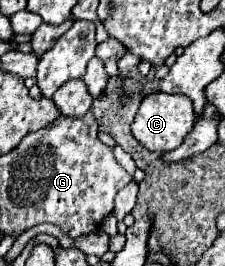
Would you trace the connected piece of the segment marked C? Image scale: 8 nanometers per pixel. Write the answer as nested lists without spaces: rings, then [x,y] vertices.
[[[156,92],[142,100],[142,104],[136,112],[136,118],[132,122],[132,134],[148,150],[158,150],[158,152],[176,150],[176,146],[180,146],[184,142],[184,136],[192,130],[196,120],[198,118],[194,114],[194,108],[192,108],[192,102],[188,96]]]

